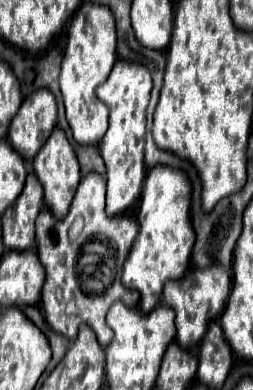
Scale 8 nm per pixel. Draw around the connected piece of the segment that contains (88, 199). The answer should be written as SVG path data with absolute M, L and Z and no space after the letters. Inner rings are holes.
M88 172L78 186L78 192L70 204L70 210L64 218L56 218L50 208L42 208L36 218L36 252L40 256L40 262L46 270L46 282L42 288L42 310L46 316L46 322L52 326L54 332L66 336L68 340L74 340L78 334L78 328L82 322L90 324L98 336L98 342L102 348L106 348L112 342L112 330L106 324L106 314L114 302L124 302L126 306L136 306L140 300L140 294L132 288L122 286L122 262L126 260L126 250L130 250L130 242L134 242L138 234L138 222L130 216L108 216L104 212L104 188L106 178L98 172ZM76 218L82 218L82 228L76 238L72 238L72 224Z

